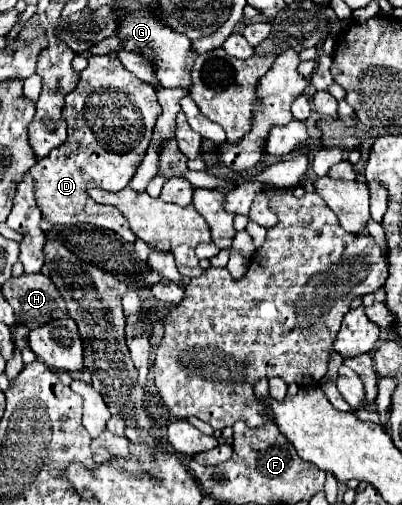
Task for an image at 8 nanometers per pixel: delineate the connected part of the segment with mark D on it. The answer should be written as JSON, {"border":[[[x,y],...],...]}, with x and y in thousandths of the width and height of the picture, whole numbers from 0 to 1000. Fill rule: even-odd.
{"border":[[[224,113],[219,133],[199,141],[199,160],[179,184],[164,188],[164,208],[154,220],[159,240],[169,244],[169,275],[144,295],[129,295],[109,319],[95,319],[75,343],[90,358],[90,402],[102,416],[104,432],[134,446],[164,448],[194,442],[224,442],[259,455],[294,461],[308,477],[333,481],[341,469],[326,457],[313,432],[289,414],[269,406],[239,402],[219,390],[219,370],[239,366],[249,374],[303,374],[318,366],[338,331],[353,323],[358,303],[378,275],[378,255],[388,248],[403,212],[388,196],[388,176],[358,160],[348,160],[333,145],[318,145],[303,125],[274,121],[259,113]]]}

